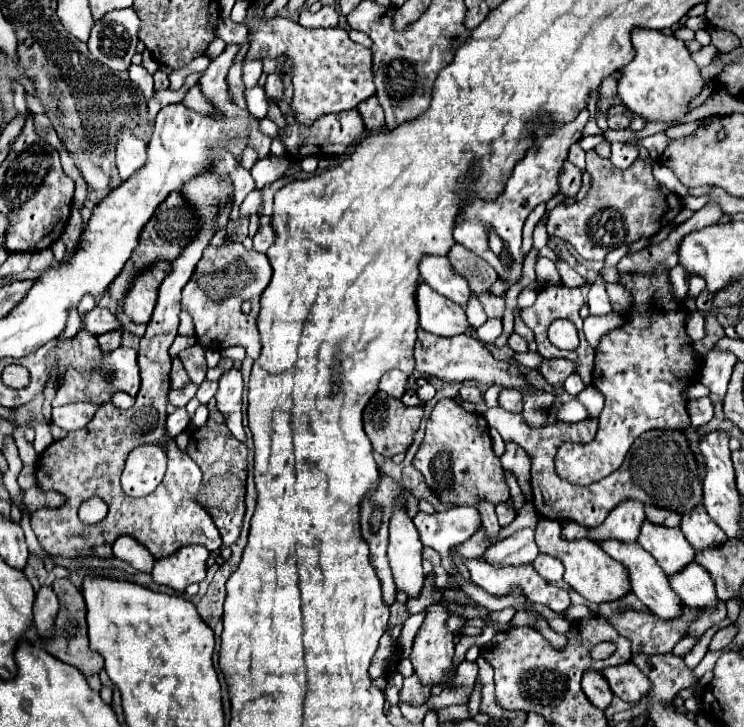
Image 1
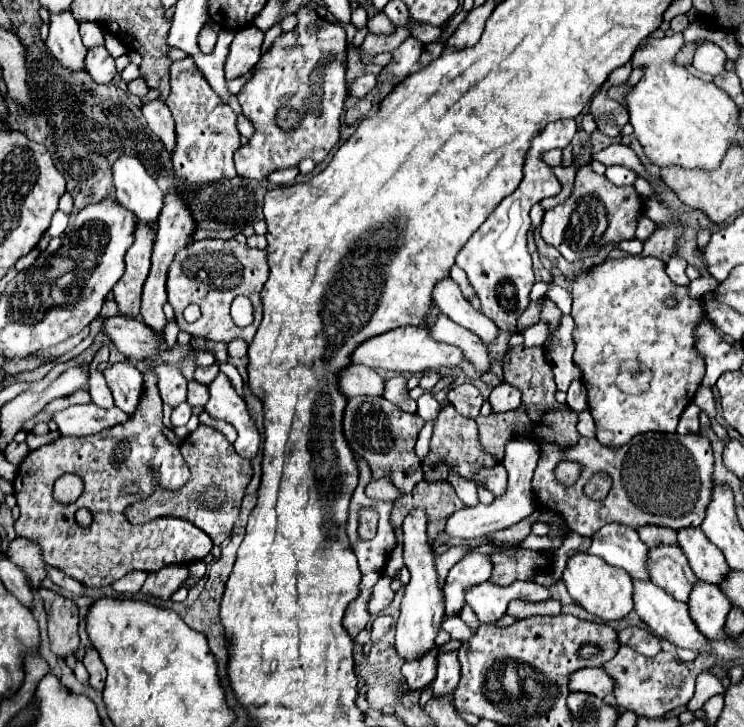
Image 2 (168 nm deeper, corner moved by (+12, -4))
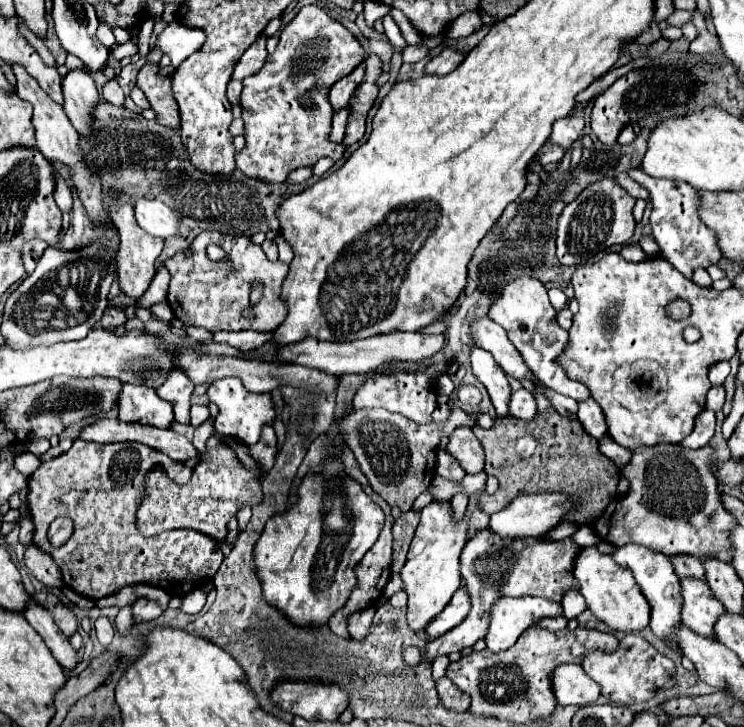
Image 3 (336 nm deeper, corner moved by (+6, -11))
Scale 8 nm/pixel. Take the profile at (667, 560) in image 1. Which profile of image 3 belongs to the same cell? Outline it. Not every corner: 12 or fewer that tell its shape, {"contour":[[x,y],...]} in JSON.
{"contour":[[680,577],[682,623],[714,637],[726,609],[702,579]]}

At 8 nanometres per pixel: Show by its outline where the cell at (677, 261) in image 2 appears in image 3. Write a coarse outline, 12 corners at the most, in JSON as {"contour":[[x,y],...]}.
{"contour":[[628,175],[652,197],[650,227],[660,255],[686,279],[720,259],[698,219],[696,189]]}

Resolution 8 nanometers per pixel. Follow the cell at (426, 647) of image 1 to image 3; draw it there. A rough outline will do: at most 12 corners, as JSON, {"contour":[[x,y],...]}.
{"contour":[[422,509],[402,581],[422,631],[460,587],[466,517]]}

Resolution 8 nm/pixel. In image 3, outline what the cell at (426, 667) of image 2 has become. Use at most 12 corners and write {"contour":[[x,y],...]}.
{"contour":[[496,539],[464,545],[470,615],[426,643],[432,663],[486,635],[494,599],[560,601],[578,589],[570,539]]}

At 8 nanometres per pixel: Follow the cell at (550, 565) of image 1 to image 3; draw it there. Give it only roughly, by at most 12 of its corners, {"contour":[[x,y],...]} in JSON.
{"contour":[[616,547],[652,607],[654,635],[676,649],[678,577],[666,555]]}

